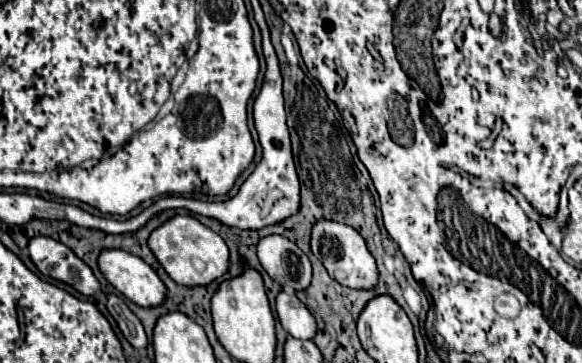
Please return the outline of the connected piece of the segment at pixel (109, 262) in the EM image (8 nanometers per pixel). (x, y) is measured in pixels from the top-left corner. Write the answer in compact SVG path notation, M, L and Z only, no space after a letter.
M106 249L98 257L98 267L110 285L140 307L160 307L168 297L162 279L140 257L130 257L120 249Z

